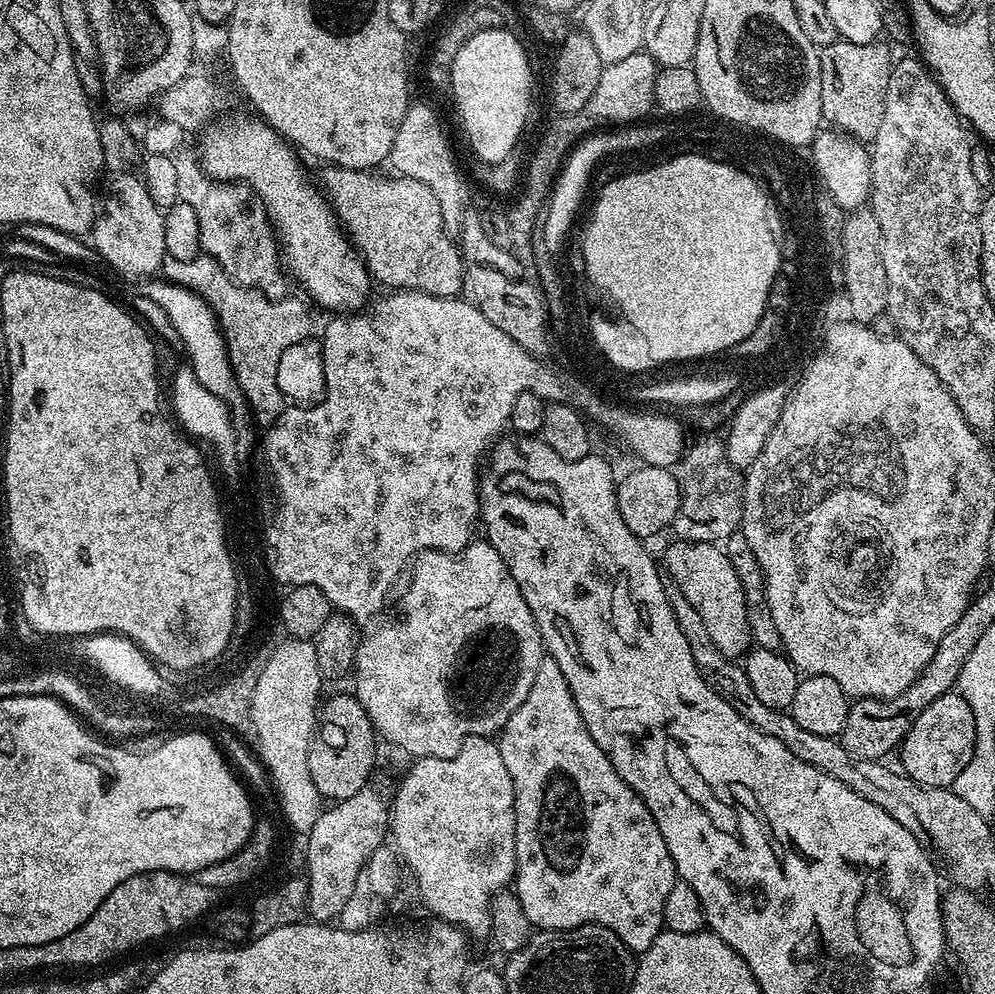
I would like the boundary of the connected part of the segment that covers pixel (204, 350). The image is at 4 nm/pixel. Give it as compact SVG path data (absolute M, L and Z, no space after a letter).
M152 278L143 284L145 284L142 288L143 294L166 314L182 340L182 344L190 356L189 365L198 378L199 384L224 401L233 417L240 419L242 415L240 406L247 405L246 398L231 366L229 354L225 349L224 335L219 329L213 309L199 294L167 280Z

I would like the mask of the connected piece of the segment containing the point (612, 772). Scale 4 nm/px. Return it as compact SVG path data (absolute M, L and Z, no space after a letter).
M545 654L540 657L538 674L534 674L530 694L526 694L522 706L518 706L518 710L514 710L514 714L510 714L510 718L500 729L498 743L502 762L506 762L506 770L510 770L510 778L514 782L514 794L516 795L514 891L517 898L522 902L522 910L526 910L526 918L530 918L533 929L563 930L565 928L577 928L583 924L600 924L603 928L610 929L634 954L645 952L650 946L650 942L654 942L654 938L658 938L658 934L665 931L666 898L678 879L676 867L670 858L670 850L666 850L662 830L658 830L656 820L650 814L650 810L644 805L640 795L620 777L618 770L610 762L610 758L598 746L598 742L594 742L594 738L590 738L590 730L586 730L586 726L582 722L582 714L570 694L570 686L566 682L558 662L554 662L552 656Z

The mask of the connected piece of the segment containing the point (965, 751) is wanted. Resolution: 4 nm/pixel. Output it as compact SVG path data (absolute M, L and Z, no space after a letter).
M947 692L942 694L942 698L934 698L934 702L930 702L930 706L918 714L914 726L910 726L898 749L899 767L903 775L916 784L931 788L951 788L954 778L958 778L966 762L970 762L975 741L974 714L970 706L960 697L959 692Z

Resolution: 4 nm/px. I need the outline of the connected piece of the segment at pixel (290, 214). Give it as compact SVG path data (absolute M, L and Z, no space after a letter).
M259 118L240 120L237 124L220 124L209 127L203 133L204 141L200 144L198 159L200 167L217 182L246 182L256 193L268 210L268 219L272 221L283 256L285 269L312 295L316 304L329 308L332 314L352 314L363 309L369 303L368 284L370 273L364 267L360 253L356 251L347 231L342 227L342 221L327 195L312 185L306 169L300 165L297 149L285 137L281 136L271 124Z

